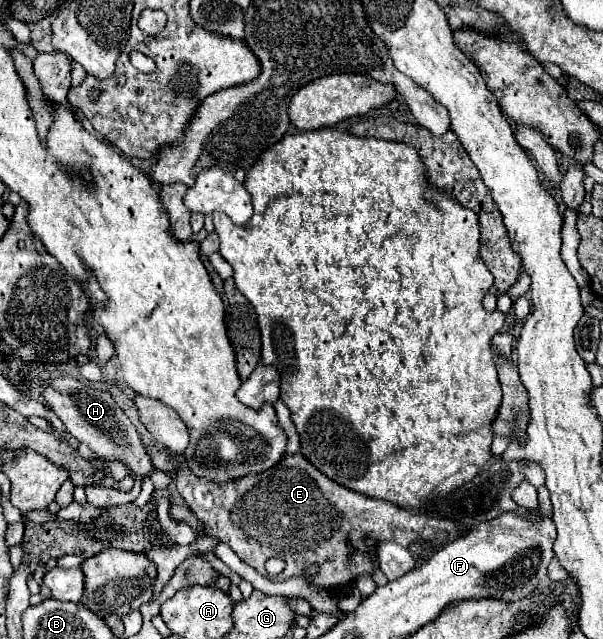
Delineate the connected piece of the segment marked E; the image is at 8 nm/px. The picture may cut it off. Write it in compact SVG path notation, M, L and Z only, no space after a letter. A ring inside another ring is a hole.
M178 453L176 461L176 491L184 497L196 519L202 521L208 537L228 543L232 551L260 575L266 575L266 559L284 559L286 569L272 577L272 581L286 581L300 575L314 589L338 591L362 575L374 575L378 567L376 549L382 543L394 541L404 547L426 543L440 549L444 543L456 541L464 535L464 531L450 519L410 513L392 503L350 491L330 481L300 453L286 453L274 467L222 485L196 477L190 471L184 453ZM310 567L316 567L318 571L308 575L306 569Z

